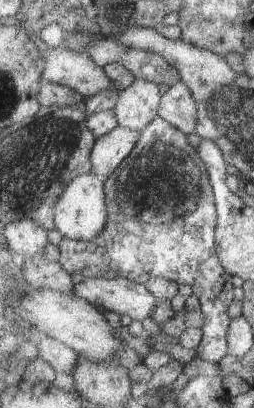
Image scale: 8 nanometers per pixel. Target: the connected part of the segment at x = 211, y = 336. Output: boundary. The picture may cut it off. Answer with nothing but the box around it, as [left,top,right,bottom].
[59,118,235,364]

